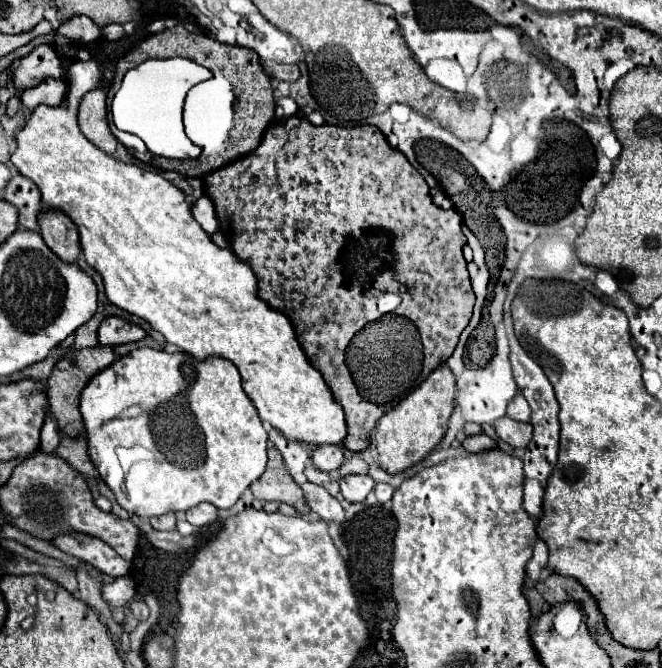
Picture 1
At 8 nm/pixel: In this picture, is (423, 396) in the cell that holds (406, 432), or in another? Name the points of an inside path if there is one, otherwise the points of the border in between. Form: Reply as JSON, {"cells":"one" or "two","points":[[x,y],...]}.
{"cells":"one","points":[[411,416]]}

